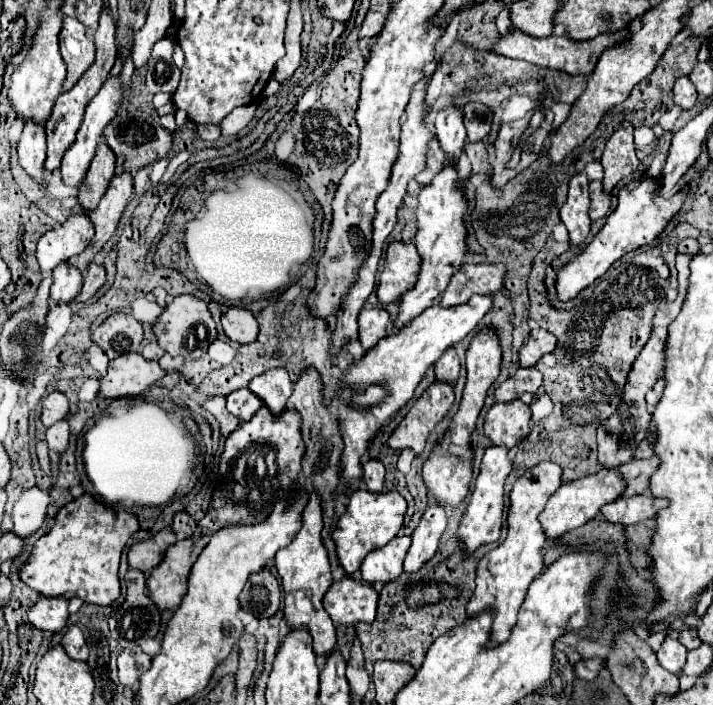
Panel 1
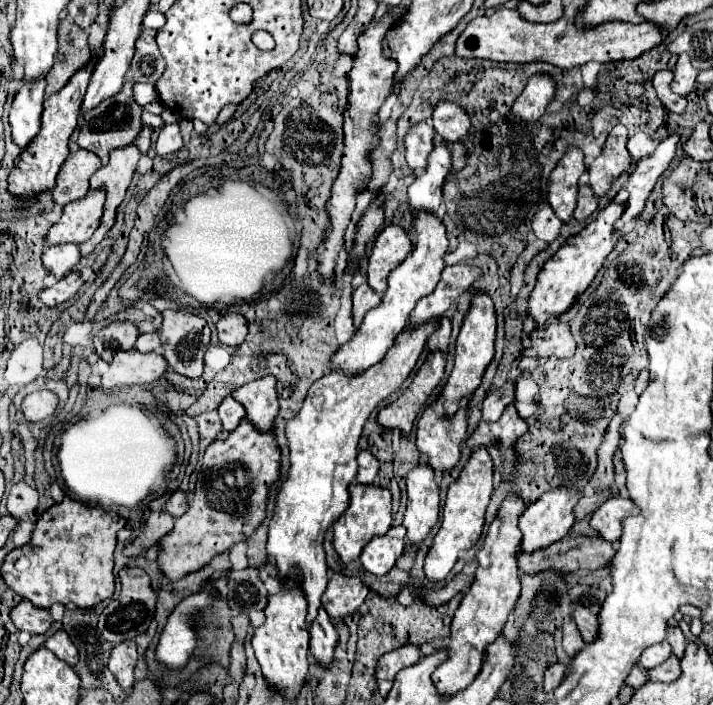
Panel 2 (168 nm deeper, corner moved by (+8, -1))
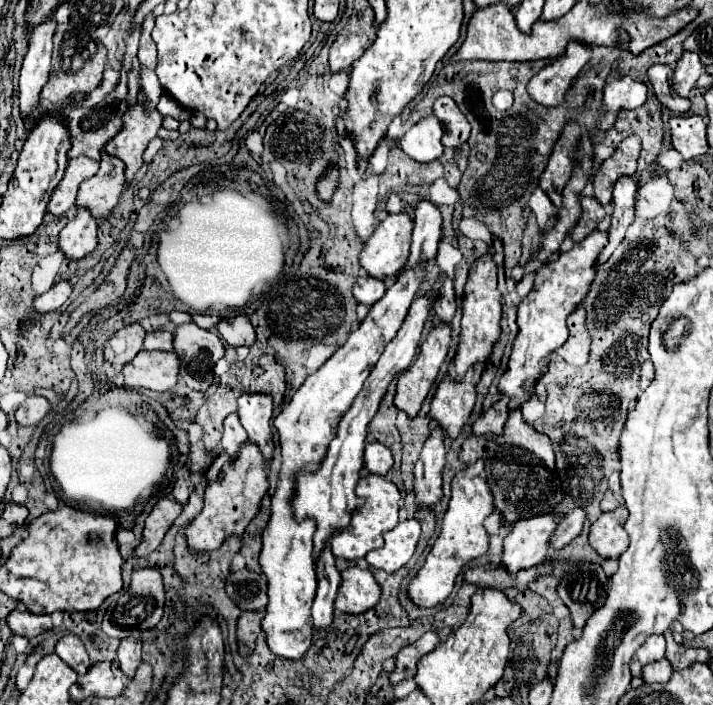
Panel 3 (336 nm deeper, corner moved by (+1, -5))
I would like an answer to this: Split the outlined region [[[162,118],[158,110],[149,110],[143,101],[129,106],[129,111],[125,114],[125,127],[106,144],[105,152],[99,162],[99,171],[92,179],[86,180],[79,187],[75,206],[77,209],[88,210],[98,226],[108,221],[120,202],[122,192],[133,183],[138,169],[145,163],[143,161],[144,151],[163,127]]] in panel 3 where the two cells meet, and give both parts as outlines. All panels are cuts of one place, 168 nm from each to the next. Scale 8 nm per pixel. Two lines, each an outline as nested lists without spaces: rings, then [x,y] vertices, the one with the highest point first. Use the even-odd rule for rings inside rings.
[[[143,101],[129,106],[129,111],[125,114],[125,127],[106,144],[106,154],[123,164],[126,189],[145,163],[144,151],[163,127],[162,118],[158,110],[149,110]]]
[[[103,152],[99,171],[92,179],[81,184],[75,206],[77,209],[88,210],[98,226],[103,225],[116,209],[125,189],[123,164]]]

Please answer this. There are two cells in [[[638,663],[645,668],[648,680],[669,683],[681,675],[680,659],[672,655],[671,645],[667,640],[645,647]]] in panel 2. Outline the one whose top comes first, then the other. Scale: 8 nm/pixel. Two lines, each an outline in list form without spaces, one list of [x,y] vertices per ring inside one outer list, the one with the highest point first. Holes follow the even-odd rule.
[[[663,640],[663,642],[645,647],[639,656],[638,663],[641,664],[641,668],[648,670],[664,663],[670,655],[672,655],[671,645],[667,640]]]
[[[670,655],[664,663],[659,666],[646,670],[648,680],[669,683],[678,679],[681,675],[680,659],[675,655]]]

